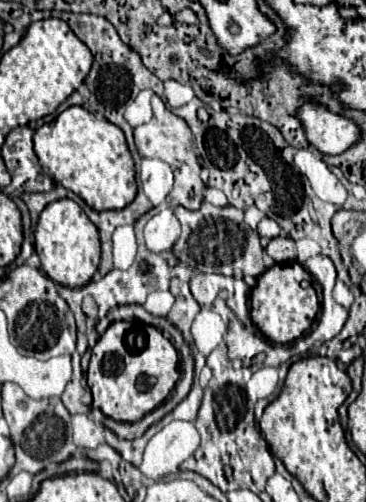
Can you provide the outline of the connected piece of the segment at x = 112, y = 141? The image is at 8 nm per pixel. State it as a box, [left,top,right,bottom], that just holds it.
[34,107,136,211]

